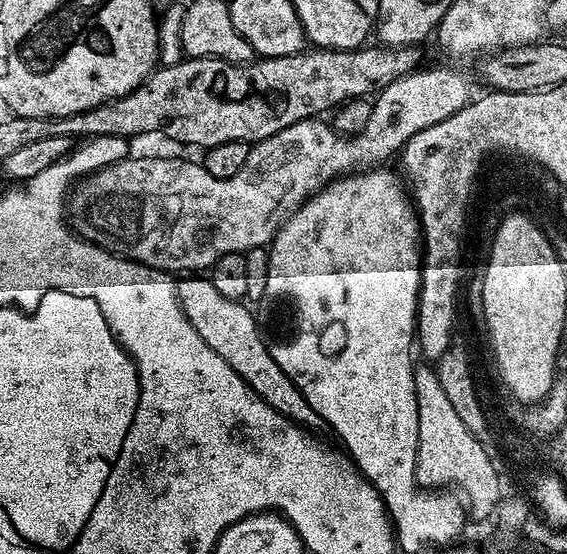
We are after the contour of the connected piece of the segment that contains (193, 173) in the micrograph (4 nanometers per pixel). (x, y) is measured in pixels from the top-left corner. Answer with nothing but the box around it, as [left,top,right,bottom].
[68,65,480,273]

